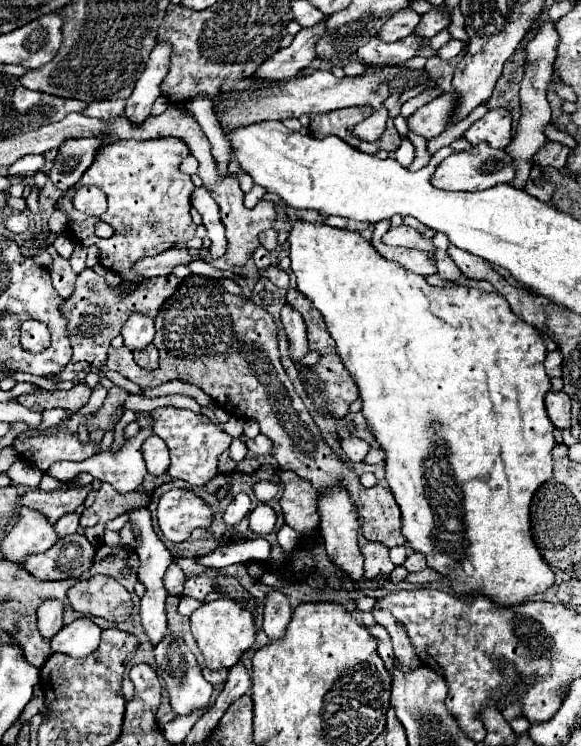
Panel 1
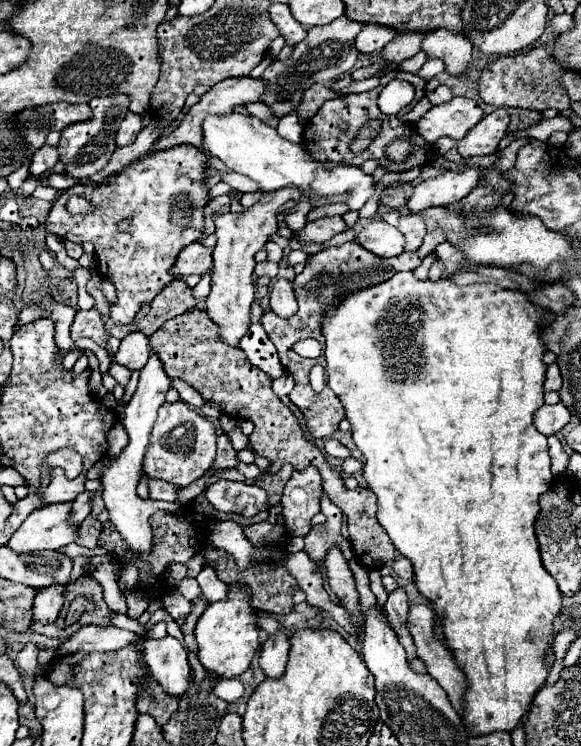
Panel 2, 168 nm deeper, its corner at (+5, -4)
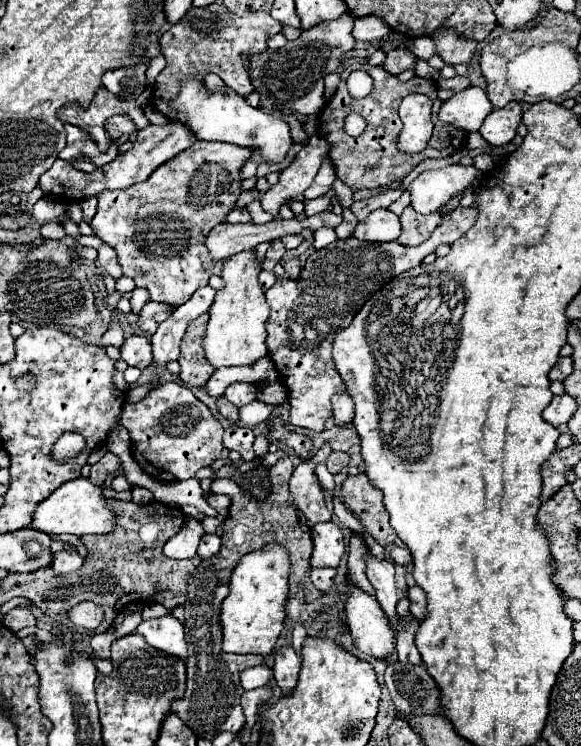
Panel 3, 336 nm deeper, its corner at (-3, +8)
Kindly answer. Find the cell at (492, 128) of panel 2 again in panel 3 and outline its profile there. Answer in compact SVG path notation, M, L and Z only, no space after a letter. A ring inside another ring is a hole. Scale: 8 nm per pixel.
M509 102L507 106L493 110L485 118L485 122L479 128L479 132L481 132L481 136L489 144L493 144L493 146L505 146L505 144L509 144L515 138L517 126L521 122L521 114L523 114L521 106L517 102Z

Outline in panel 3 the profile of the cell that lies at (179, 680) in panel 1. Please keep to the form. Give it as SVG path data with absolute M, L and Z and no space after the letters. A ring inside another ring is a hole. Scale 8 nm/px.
M171 614L161 616L161 618L143 620L137 626L135 632L141 634L145 638L145 642L149 646L153 646L155 650L171 654L171 656L175 656L179 660L187 660L189 658L183 624Z

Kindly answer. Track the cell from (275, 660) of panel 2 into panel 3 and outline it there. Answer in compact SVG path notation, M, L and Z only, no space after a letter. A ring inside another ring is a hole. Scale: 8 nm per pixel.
M285 644L279 650L275 650L273 656L275 656L275 666L273 666L275 680L277 680L279 688L281 688L281 692L289 694L297 684L301 658L297 656L297 652L295 652L295 648L291 644Z

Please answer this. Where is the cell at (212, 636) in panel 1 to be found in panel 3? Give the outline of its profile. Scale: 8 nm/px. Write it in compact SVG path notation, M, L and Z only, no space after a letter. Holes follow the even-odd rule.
M267 544L265 548L241 558L231 574L229 594L221 604L219 624L223 630L223 650L233 654L261 654L273 652L275 642L283 630L285 600L287 600L289 556L279 544Z

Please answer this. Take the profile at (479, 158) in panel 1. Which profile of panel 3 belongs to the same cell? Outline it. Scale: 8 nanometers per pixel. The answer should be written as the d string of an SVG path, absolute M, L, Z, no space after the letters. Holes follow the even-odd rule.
M461 164L423 172L409 184L411 206L421 214L431 214L481 178L481 170L477 170L475 166Z

